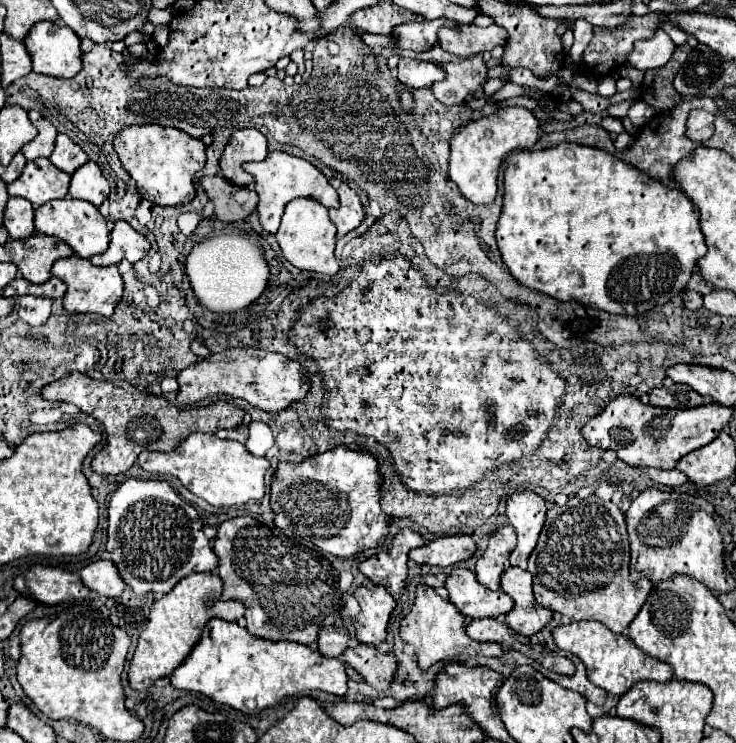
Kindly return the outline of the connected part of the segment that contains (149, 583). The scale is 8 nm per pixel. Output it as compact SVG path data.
M128 478L110 498L108 506L108 542L106 552L112 556L112 562L118 568L118 574L126 582L126 586L138 594L144 596L146 592L158 592L166 594L170 592L178 580L192 572L210 572L216 568L218 558L210 548L208 538L202 532L202 522L198 518L198 512L192 504L182 500L168 482L160 480L138 480Z

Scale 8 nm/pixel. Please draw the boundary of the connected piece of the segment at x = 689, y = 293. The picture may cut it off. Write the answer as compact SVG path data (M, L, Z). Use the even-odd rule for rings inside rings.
M684 290L684 302L688 310L700 310L702 308L702 294L694 290Z

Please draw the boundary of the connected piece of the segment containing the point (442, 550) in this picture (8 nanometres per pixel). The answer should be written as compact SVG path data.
M454 534L454 536L440 536L420 548L410 550L410 558L418 564L452 566L462 560L468 560L474 554L474 550L476 546L472 536Z

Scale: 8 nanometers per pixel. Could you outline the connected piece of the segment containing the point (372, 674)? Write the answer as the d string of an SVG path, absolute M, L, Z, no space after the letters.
M358 644L348 648L344 654L344 662L350 664L366 682L370 682L376 690L386 690L392 674L396 670L396 658L388 654L380 654L376 646Z

